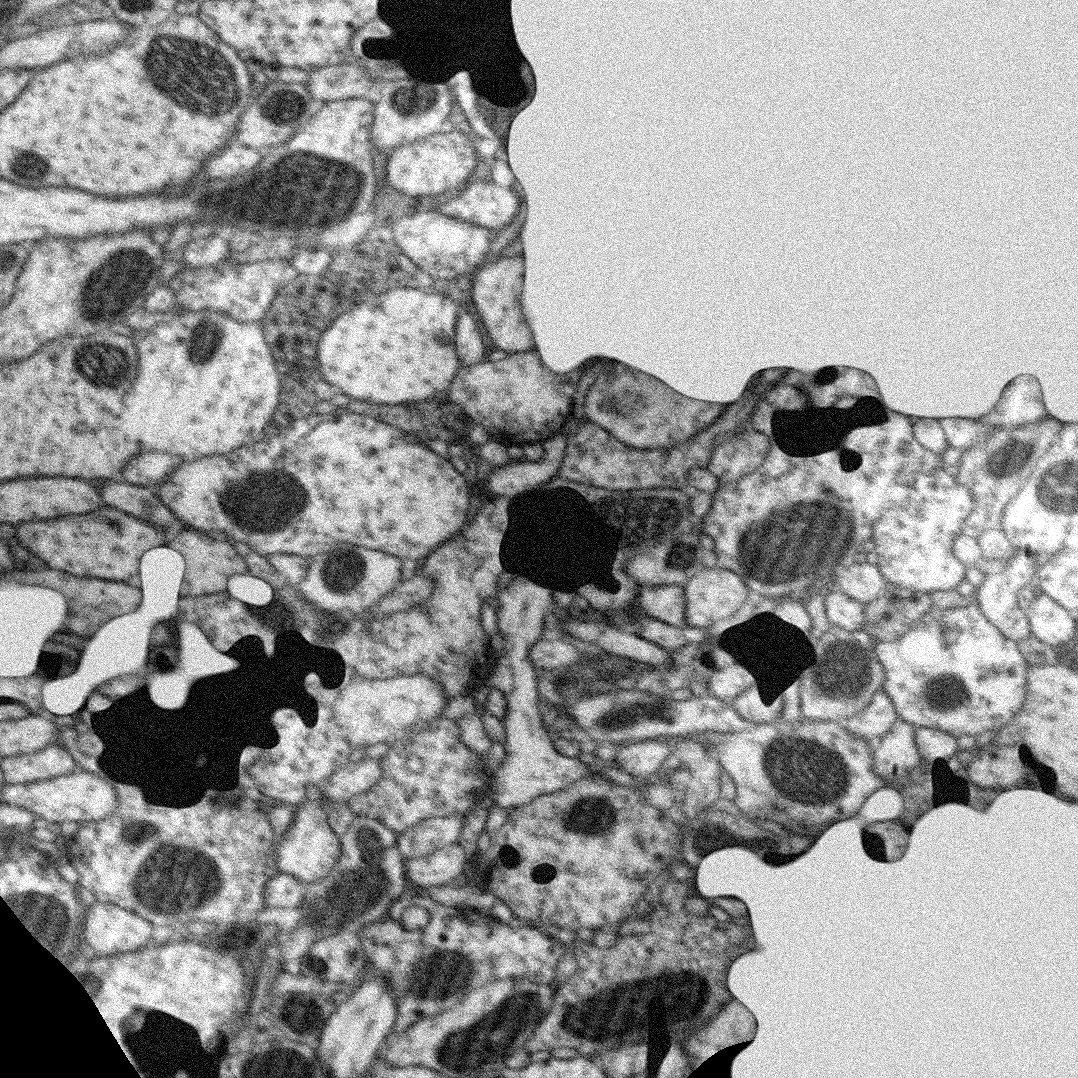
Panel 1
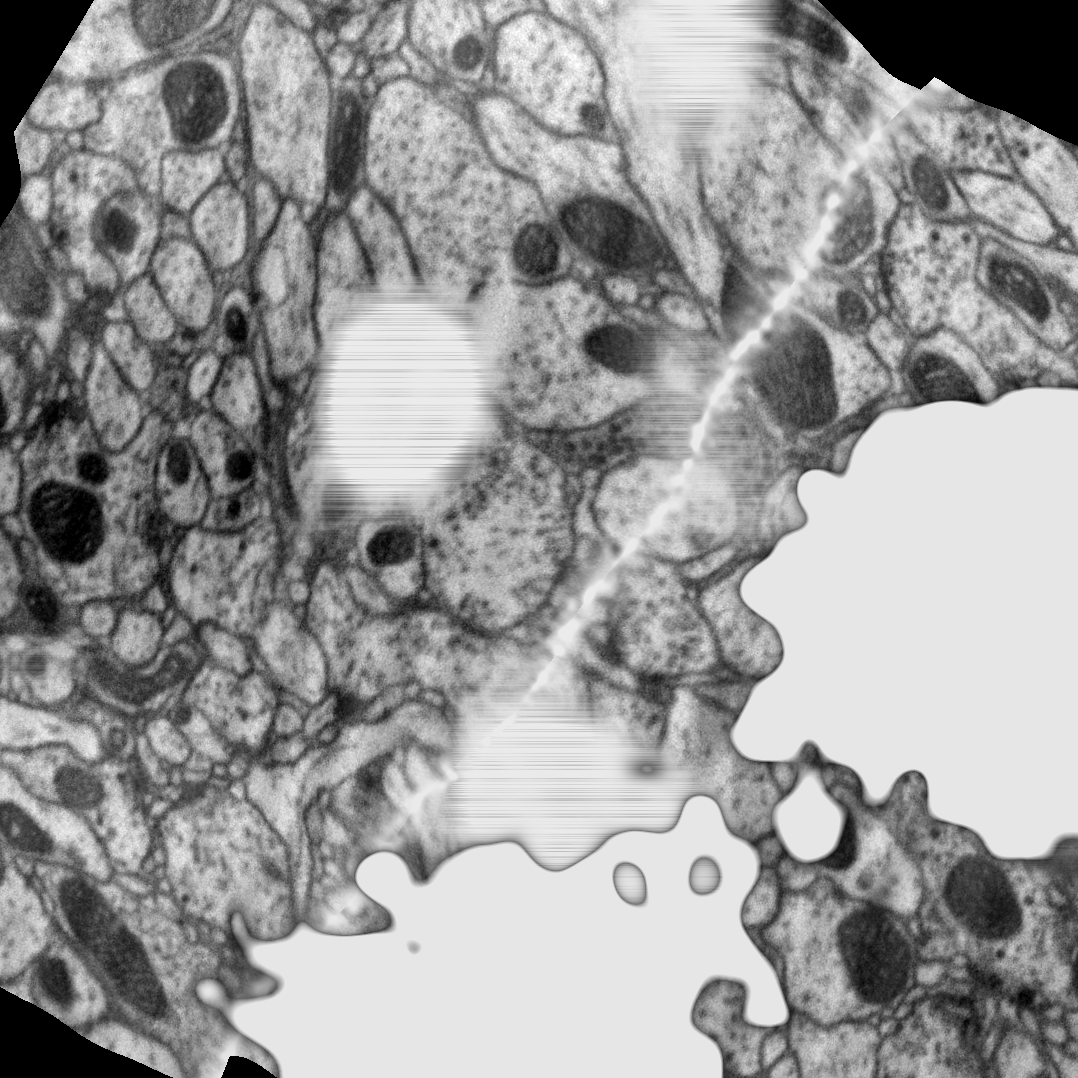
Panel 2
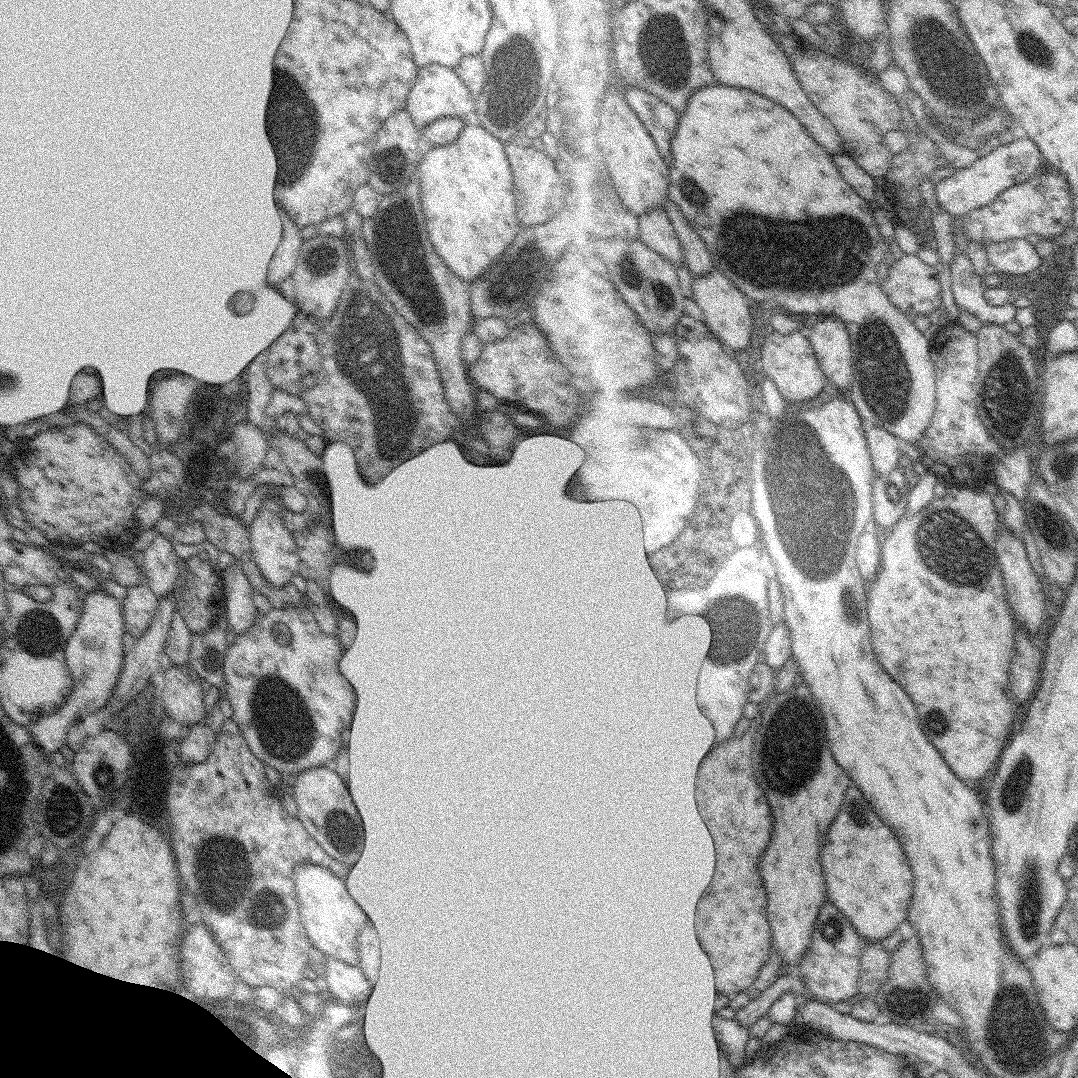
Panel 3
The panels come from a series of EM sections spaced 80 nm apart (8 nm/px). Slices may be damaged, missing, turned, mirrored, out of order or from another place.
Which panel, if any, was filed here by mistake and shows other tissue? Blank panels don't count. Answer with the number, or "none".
none

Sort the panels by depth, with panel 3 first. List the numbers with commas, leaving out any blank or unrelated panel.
3, 2, 1

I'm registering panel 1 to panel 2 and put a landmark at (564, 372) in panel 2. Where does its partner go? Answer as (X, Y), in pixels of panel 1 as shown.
(220, 377)

